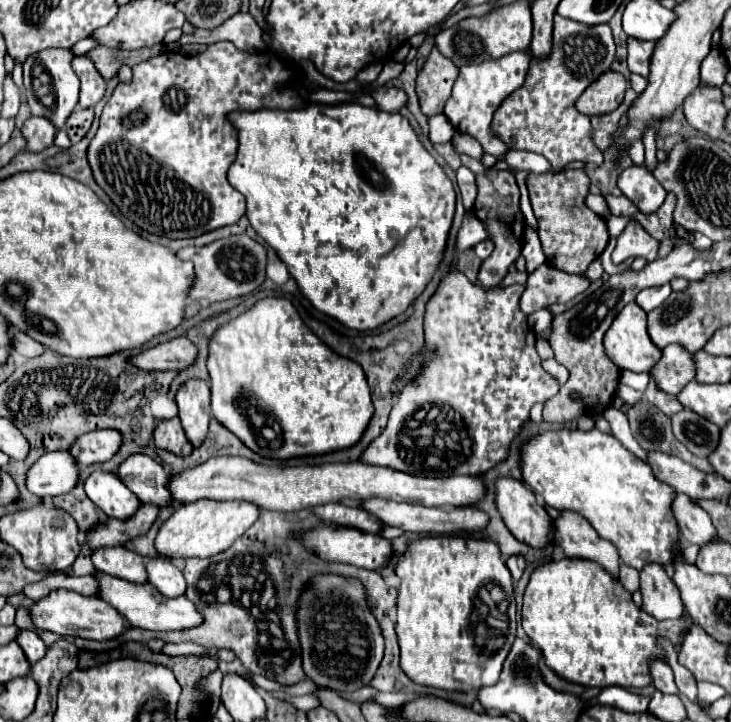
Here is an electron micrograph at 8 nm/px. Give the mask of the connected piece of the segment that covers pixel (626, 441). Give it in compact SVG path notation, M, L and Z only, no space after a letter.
M606 410L604 412L604 418L610 422L612 426L612 434L642 462L648 464L648 454L638 446L638 442L634 440L632 432L630 432L630 426L628 426L628 418L620 412L620 410Z

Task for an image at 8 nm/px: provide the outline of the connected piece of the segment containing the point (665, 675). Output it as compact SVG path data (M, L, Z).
M662 660L652 662L652 678L656 690L660 690L662 694L678 694L678 688L674 684L674 674Z

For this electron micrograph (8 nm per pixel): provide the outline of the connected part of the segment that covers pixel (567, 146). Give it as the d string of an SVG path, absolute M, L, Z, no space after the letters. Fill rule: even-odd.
M556 14L552 54L544 60L532 58L524 86L502 102L494 114L492 128L510 148L542 154L554 172L574 160L600 166L604 156L592 142L590 120L576 110L574 102L600 74L610 70L612 60L614 40L608 24L588 26Z

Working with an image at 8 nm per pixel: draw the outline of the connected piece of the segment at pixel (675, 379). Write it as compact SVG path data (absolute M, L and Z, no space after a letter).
M668 346L662 350L662 358L652 366L650 376L656 386L666 394L678 394L688 382L694 380L694 356L682 346Z

